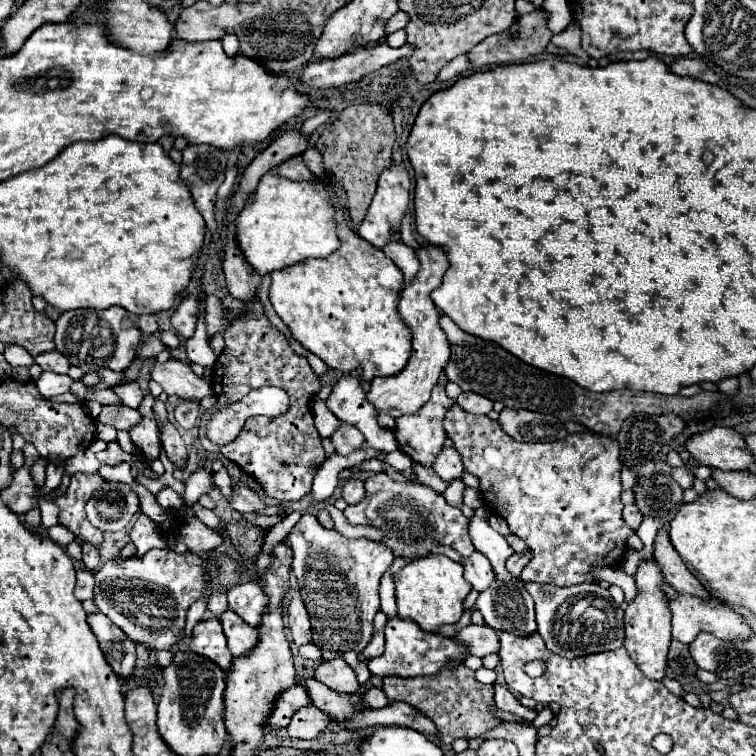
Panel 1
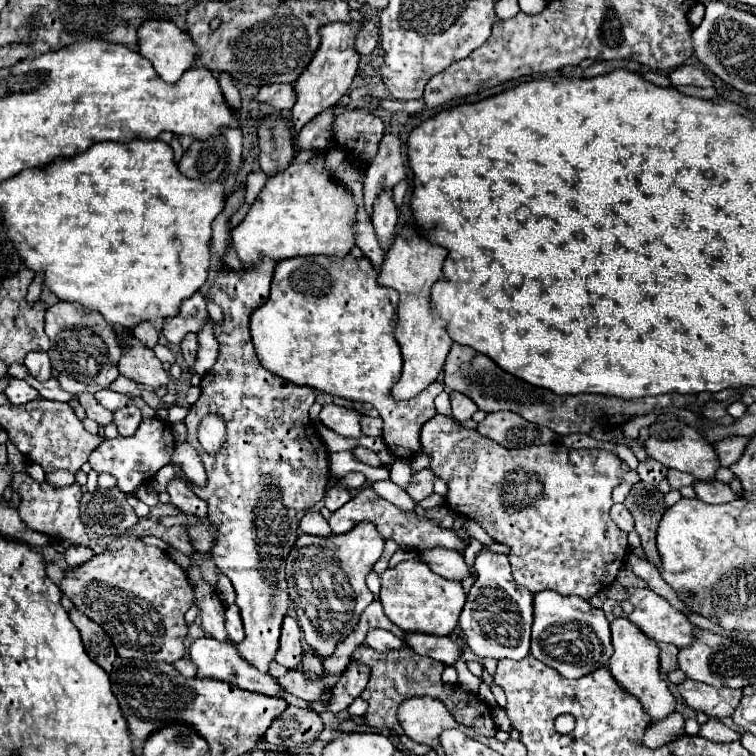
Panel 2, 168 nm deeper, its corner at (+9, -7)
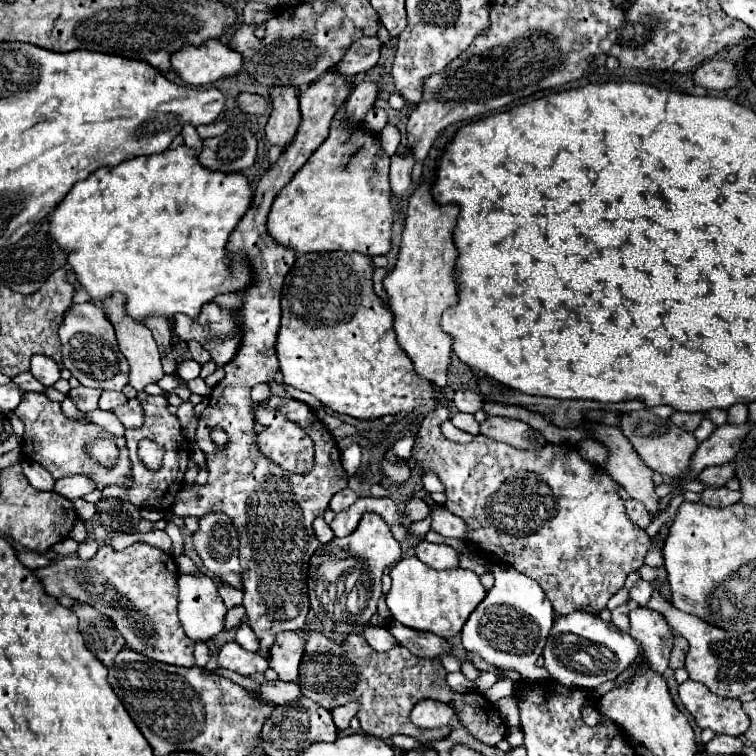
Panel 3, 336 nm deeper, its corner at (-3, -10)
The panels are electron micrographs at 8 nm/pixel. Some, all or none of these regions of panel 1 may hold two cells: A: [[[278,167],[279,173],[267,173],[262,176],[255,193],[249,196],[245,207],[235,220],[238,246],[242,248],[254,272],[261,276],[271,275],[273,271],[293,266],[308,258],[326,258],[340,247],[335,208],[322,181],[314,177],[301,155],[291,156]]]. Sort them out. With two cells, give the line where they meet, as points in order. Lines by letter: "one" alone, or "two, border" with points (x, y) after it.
A: two, border (278, 174), (293, 180), (309, 180), (314, 178)

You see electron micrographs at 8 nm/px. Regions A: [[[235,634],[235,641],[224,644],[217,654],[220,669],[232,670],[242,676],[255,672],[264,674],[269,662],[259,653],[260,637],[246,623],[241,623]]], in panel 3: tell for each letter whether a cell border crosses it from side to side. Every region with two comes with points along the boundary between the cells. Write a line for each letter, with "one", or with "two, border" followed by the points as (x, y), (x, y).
A: two, border (234, 641), (249, 651), (258, 652)

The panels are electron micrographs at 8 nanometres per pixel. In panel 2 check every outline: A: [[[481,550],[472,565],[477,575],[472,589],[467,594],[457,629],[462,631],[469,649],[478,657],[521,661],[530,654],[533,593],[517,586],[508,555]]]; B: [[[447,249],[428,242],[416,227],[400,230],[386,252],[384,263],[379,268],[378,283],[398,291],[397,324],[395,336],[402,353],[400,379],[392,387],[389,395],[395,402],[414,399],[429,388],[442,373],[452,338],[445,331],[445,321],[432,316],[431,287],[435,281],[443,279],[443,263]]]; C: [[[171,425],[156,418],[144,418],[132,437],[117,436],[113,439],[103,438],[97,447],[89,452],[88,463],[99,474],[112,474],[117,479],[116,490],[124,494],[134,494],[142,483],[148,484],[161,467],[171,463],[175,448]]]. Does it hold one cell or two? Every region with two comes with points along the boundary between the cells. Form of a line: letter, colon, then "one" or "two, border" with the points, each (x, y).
A: one
B: one
C: one

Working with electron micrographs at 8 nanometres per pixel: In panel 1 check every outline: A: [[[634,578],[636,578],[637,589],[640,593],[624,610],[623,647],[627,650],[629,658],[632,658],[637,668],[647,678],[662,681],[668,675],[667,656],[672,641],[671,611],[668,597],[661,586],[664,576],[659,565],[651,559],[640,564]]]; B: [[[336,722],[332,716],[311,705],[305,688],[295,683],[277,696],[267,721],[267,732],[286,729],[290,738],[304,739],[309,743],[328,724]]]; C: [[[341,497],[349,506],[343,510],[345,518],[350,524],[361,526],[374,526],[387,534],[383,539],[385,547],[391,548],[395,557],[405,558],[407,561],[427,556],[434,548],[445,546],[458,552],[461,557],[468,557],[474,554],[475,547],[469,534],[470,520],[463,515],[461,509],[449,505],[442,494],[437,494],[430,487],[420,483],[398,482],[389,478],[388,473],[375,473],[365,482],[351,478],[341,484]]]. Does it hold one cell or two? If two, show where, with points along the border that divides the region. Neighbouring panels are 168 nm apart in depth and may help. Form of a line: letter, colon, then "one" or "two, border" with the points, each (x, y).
A: one
B: two, border (310, 704), (300, 707), (290, 717), (286, 728)
C: two, border (364, 482), (364, 495), (358, 502), (349, 505)

